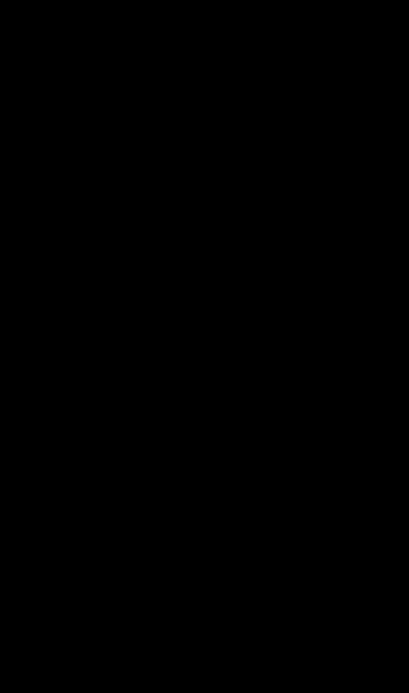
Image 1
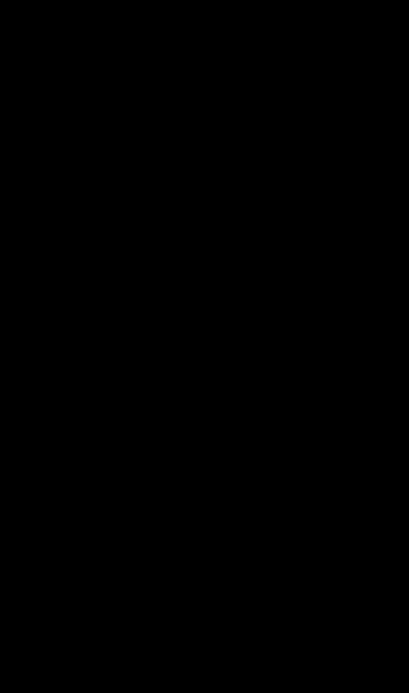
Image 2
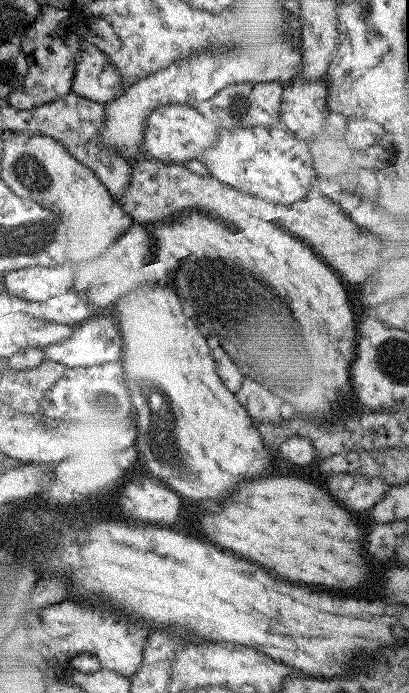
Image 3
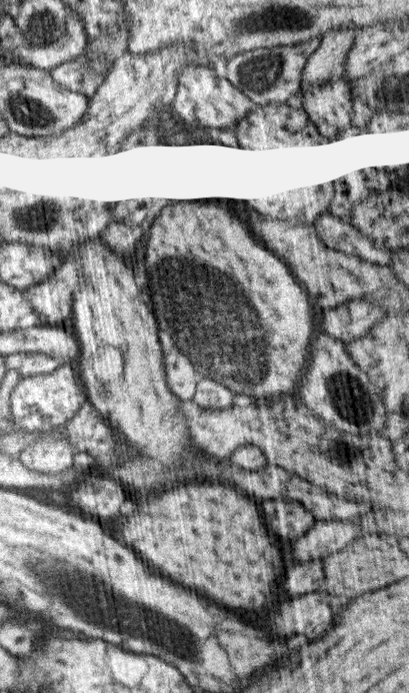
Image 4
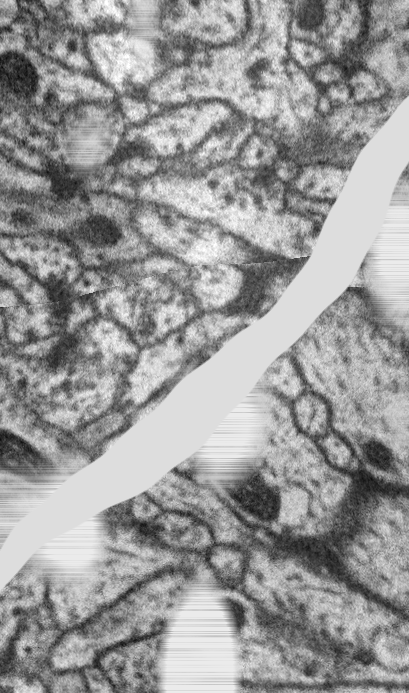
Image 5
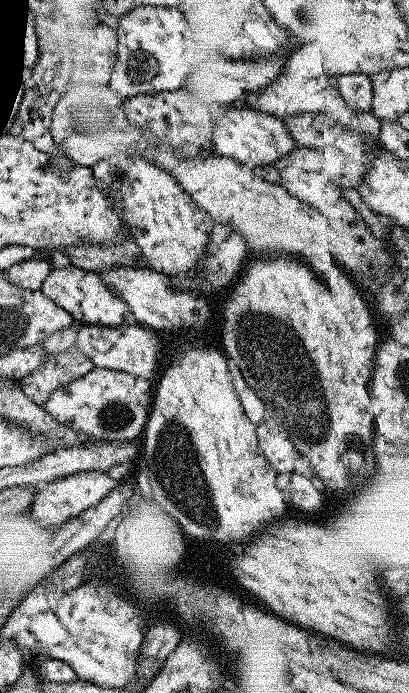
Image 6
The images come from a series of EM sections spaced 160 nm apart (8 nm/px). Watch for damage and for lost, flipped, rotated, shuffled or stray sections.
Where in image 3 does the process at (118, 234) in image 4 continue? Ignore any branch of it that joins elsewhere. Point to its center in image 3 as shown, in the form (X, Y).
(72, 121)

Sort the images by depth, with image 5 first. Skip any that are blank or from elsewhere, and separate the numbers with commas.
5, 6, 3, 4

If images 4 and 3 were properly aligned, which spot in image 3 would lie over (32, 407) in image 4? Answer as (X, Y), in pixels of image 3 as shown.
(67, 404)

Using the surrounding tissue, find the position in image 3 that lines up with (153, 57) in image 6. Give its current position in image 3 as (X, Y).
(57, 58)

